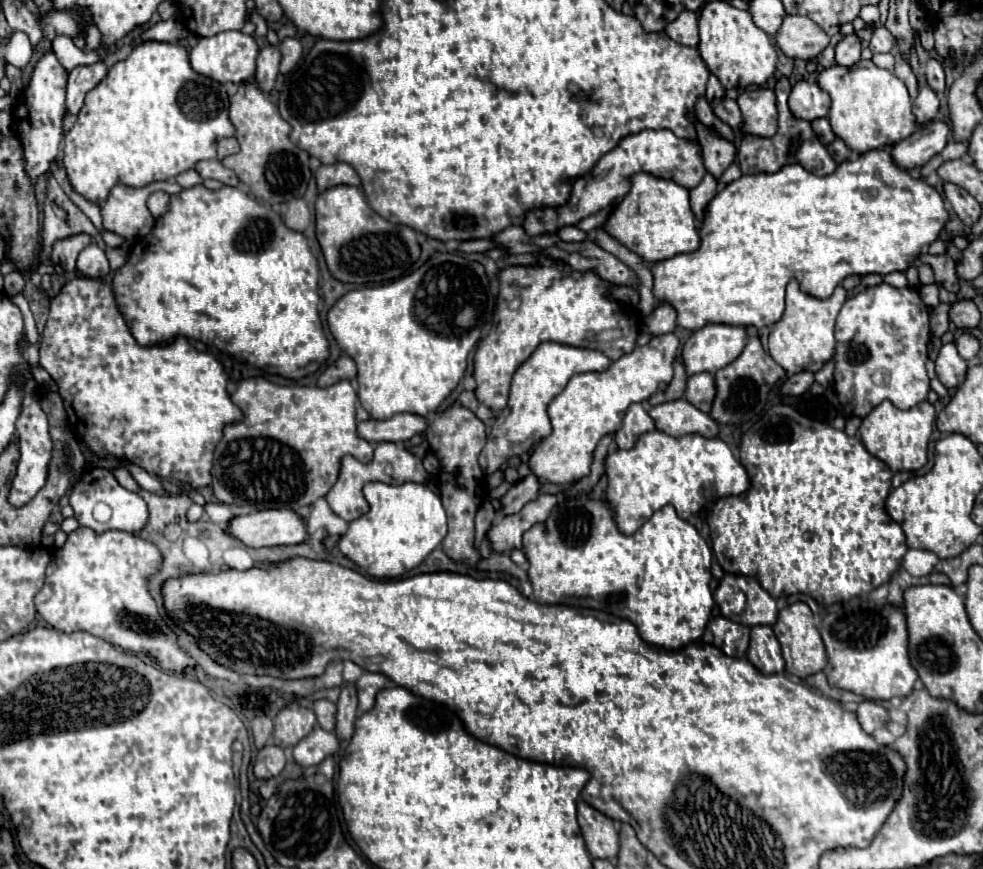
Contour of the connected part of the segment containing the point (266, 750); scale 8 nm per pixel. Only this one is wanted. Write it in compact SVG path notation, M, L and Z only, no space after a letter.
M268 744L256 754L254 776L256 778L274 778L282 772L284 764L286 764L286 758L284 758L282 748L276 744Z

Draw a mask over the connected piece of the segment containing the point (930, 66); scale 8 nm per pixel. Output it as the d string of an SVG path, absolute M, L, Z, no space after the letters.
M936 58L928 60L928 64L924 66L924 76L926 76L928 86L930 86L936 94L942 94L942 92L944 92L944 88L946 88L944 68L942 68L942 64L940 64Z

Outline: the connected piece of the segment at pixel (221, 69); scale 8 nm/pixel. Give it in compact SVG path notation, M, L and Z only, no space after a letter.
M220 32L208 38L200 38L200 42L190 50L190 64L192 64L192 70L220 84L226 84L226 82L242 84L254 78L256 56L258 56L258 44L252 36L242 32Z

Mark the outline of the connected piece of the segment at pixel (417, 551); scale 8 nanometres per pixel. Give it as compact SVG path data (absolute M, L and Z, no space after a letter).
M370 482L364 486L364 496L370 510L350 522L348 532L338 540L338 550L370 576L398 578L416 568L442 542L446 534L446 512L440 498L428 486L412 482L402 486Z

